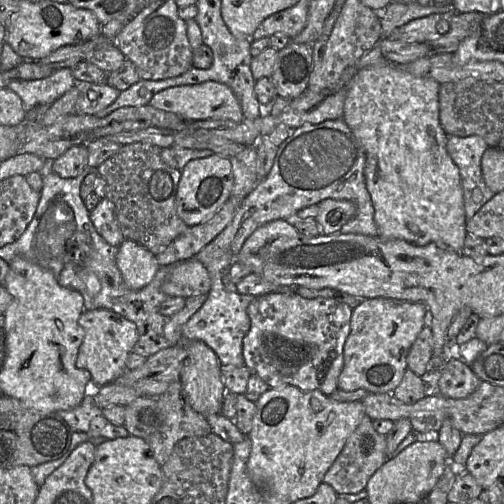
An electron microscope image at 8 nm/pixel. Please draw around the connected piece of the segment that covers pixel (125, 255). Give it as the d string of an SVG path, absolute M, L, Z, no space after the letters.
M127 239L118 246L116 265L124 283L132 290L148 285L161 266L150 250Z

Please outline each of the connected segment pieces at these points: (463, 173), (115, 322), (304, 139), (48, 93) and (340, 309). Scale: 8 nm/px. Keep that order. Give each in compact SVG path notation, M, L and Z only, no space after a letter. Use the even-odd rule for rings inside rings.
M448 135L446 147L459 169L465 216L468 222L480 207L495 195L486 185L481 167L482 156L489 146L482 137L477 135L467 137ZM474 189L481 191L482 198L478 202L472 199Z
M94 309L84 310L78 324L84 330L84 339L76 359L77 368L90 373L96 388L112 383L126 371L127 358L139 339L135 323L112 310Z
M343 119L327 120L320 124L305 124L293 130L292 134L278 147L269 174L257 182L252 191L242 200L232 221L196 254L195 258L202 264L208 264L222 255L231 254L234 260L248 237L260 226L274 220L292 219L299 210L307 206L317 205L325 199L344 199L356 204L356 214L341 227L340 233L376 236L375 209L365 184L365 163L364 148Z
M70 68L55 70L45 78L34 80L13 80L6 88L13 90L21 99L26 112L37 105L53 104L72 89L78 81Z
M296 293L257 296L247 308L250 329L242 342L244 366L270 388L291 385L330 395L338 389L343 348L350 332L352 308L336 298L306 299Z

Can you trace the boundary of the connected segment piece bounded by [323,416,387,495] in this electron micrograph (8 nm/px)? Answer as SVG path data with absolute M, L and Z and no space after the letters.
M368 416L363 418L323 478L323 481L329 484L337 495L364 491L372 475L387 461L386 439L374 429L372 421Z

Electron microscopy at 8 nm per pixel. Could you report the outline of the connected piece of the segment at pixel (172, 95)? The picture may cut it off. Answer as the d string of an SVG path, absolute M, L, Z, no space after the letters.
M214 81L164 89L152 97L149 105L194 121L231 120L236 124L244 121L240 103L232 89L225 84Z

